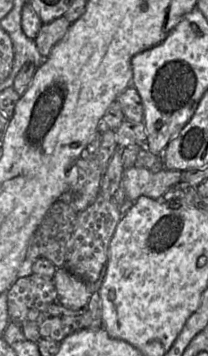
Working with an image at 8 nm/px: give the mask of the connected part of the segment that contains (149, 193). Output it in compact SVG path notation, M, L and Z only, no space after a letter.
M132 166L124 170L122 185L132 202L141 196L158 200L170 187L181 181L181 176L180 170L160 169L152 172L147 168Z

